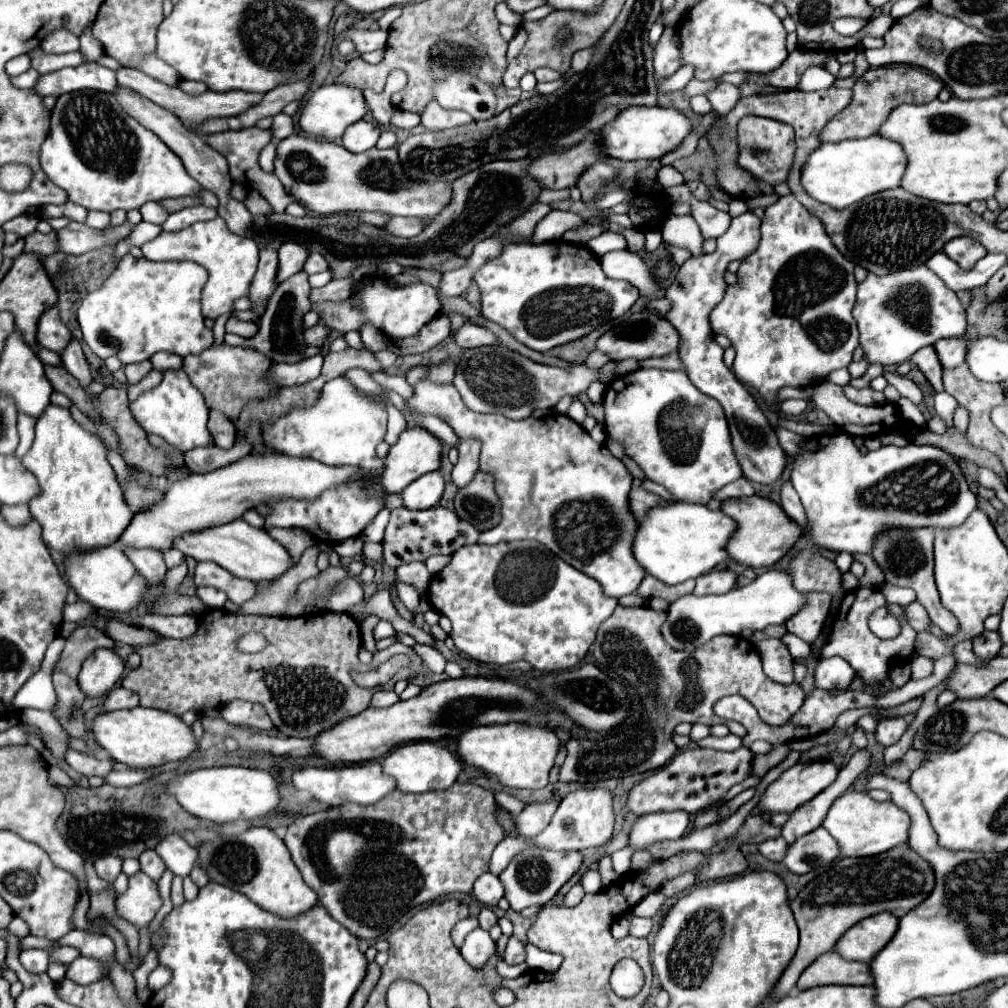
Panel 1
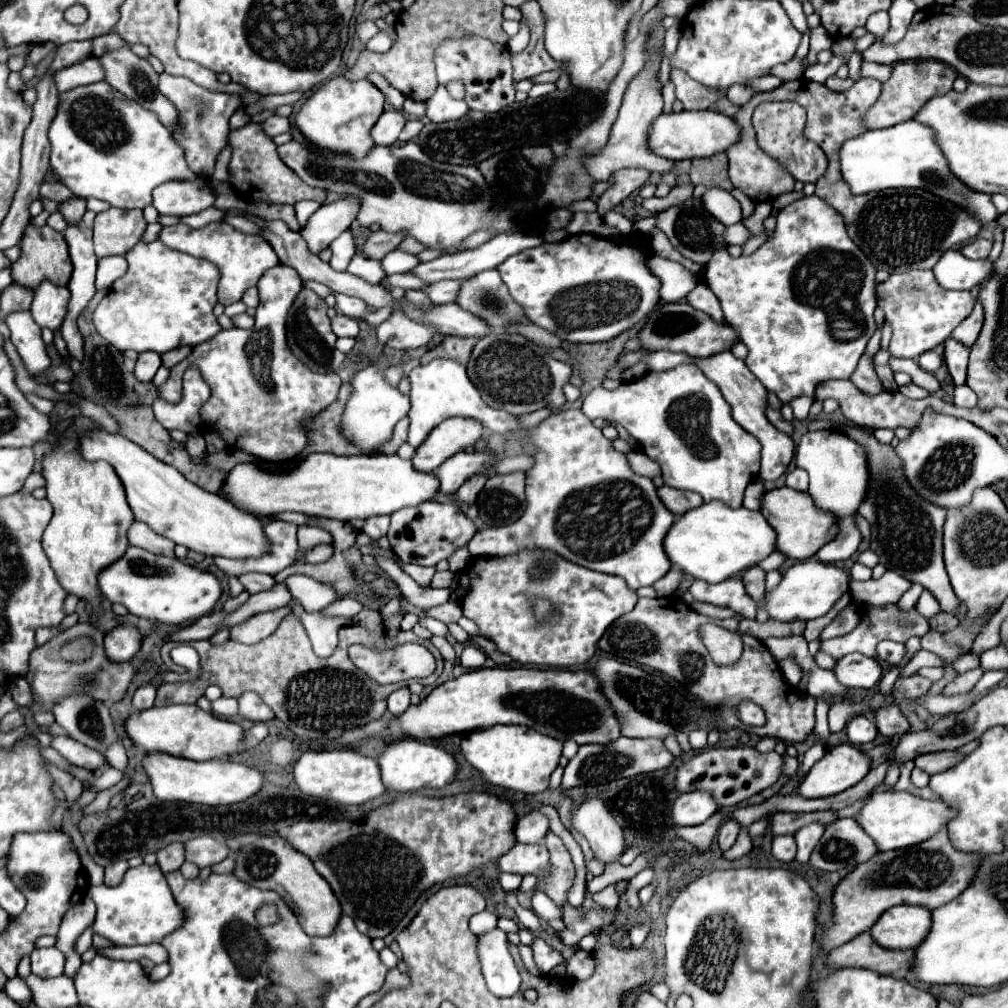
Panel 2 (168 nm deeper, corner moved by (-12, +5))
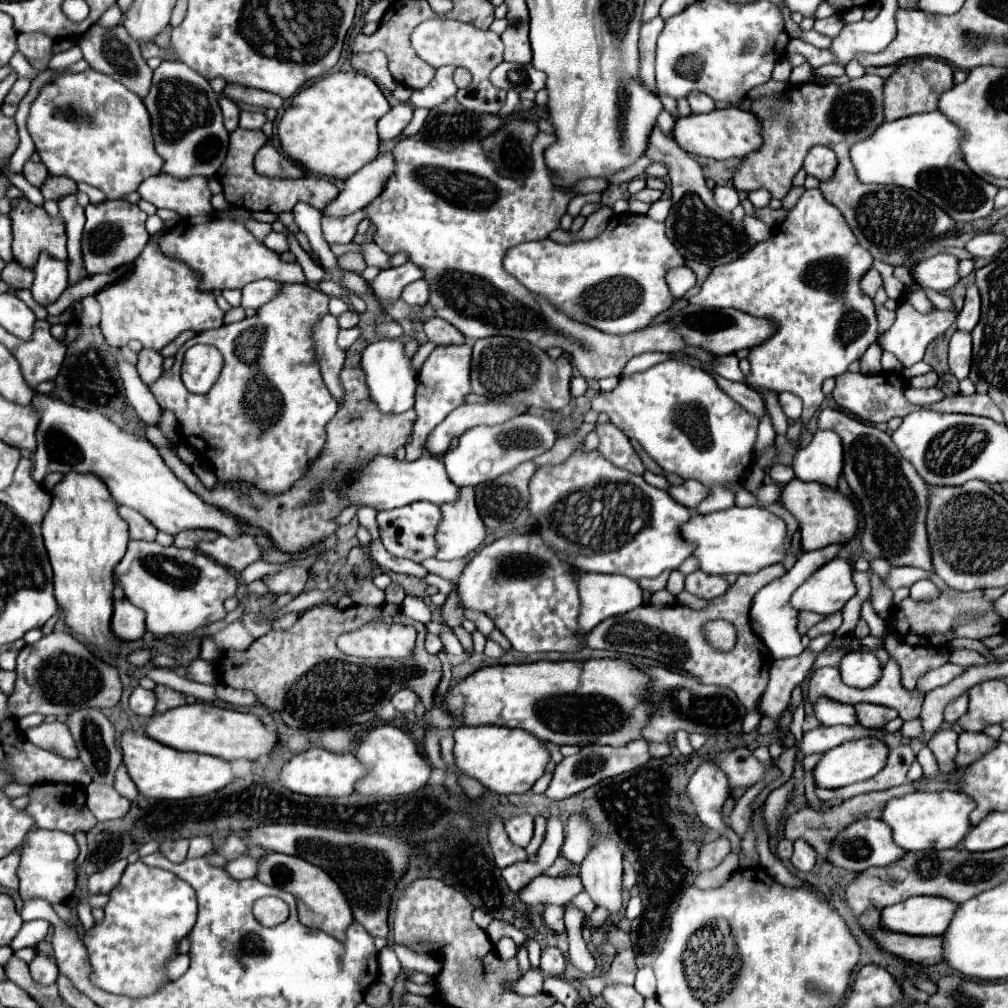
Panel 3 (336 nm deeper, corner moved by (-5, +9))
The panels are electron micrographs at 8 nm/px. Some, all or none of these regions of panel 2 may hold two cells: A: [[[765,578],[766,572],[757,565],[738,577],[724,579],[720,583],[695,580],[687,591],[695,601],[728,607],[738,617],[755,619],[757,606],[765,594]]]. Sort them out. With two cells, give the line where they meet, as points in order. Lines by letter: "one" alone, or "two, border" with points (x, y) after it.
A: two, border (740, 576), (745, 592), (757, 605)

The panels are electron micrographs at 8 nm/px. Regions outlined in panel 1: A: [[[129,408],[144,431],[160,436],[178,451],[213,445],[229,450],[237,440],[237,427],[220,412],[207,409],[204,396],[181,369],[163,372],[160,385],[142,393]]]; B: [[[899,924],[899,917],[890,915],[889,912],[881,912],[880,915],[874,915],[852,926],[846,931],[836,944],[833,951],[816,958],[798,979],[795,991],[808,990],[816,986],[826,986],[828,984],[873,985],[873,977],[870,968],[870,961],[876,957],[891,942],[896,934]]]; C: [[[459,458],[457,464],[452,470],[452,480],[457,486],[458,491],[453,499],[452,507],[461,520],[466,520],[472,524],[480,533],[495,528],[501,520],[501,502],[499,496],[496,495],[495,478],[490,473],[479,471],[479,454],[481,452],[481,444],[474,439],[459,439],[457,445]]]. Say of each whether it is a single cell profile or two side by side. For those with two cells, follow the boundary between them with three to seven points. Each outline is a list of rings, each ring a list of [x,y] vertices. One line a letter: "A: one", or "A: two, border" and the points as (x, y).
A: two, border (208, 410), (206, 426), (214, 444)
B: two, border (833, 951), (838, 952), (846, 959), (866, 961), (868, 963)
C: two, border (479, 471), (466, 486), (458, 489)

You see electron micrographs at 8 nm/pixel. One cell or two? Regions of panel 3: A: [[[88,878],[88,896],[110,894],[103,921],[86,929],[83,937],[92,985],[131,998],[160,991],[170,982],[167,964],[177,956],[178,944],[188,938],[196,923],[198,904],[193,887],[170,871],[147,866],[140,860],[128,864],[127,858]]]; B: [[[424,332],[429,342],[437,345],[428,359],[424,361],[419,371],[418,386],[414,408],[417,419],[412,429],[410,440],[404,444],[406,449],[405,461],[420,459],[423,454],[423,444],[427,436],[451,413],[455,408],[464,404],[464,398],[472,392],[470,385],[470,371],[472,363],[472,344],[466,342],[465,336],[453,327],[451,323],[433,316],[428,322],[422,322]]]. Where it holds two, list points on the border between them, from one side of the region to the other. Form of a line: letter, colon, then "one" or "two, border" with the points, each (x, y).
A: two, border (127, 863), (118, 883), (110, 893)
B: two, border (465, 342), (451, 344), (437, 346)

